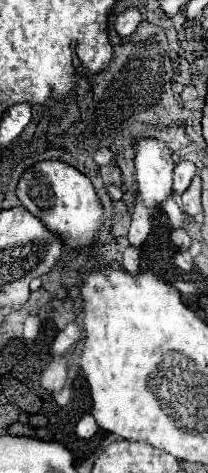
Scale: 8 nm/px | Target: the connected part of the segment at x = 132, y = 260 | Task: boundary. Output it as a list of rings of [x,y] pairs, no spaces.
[[[128,246],[122,254],[122,266],[130,272],[130,274],[136,274],[138,272],[138,264],[140,264],[140,248],[136,246]]]

